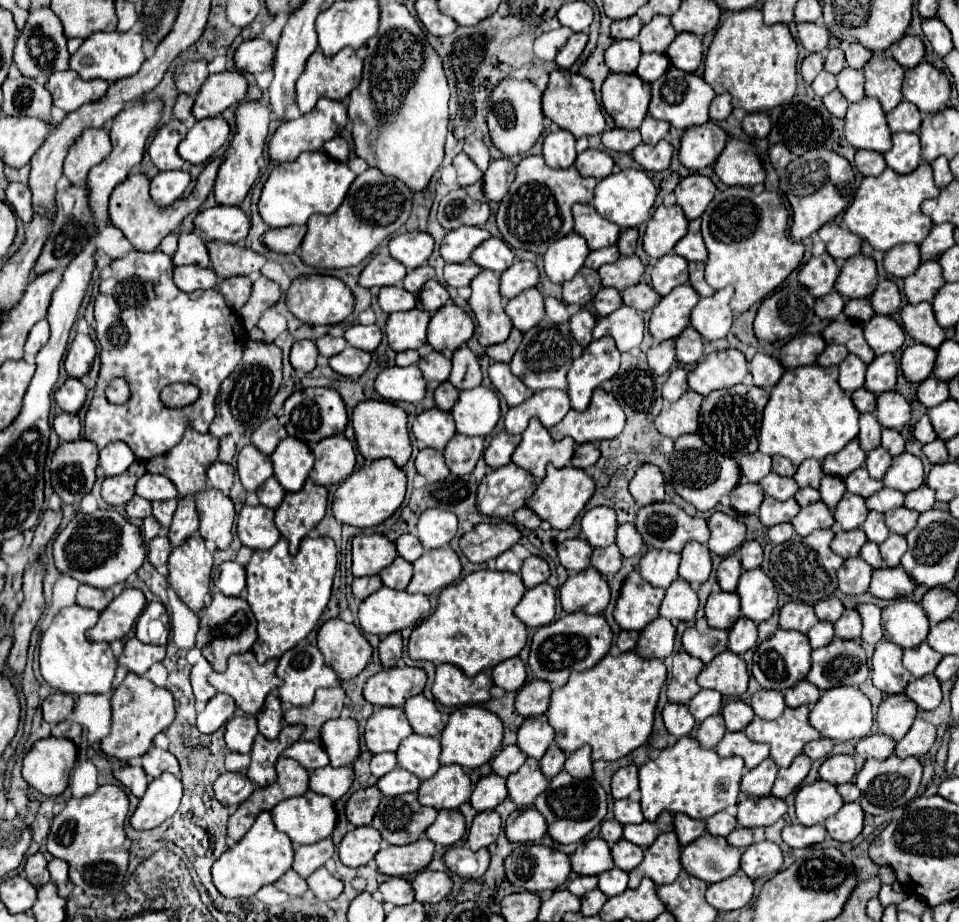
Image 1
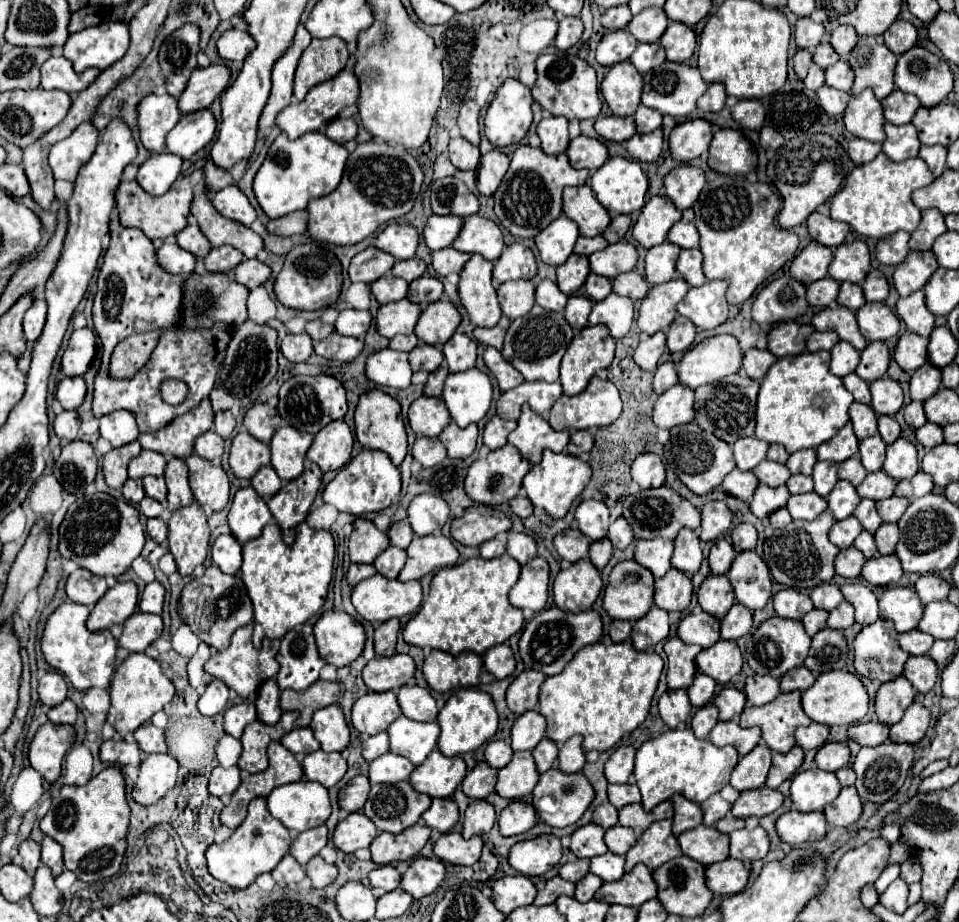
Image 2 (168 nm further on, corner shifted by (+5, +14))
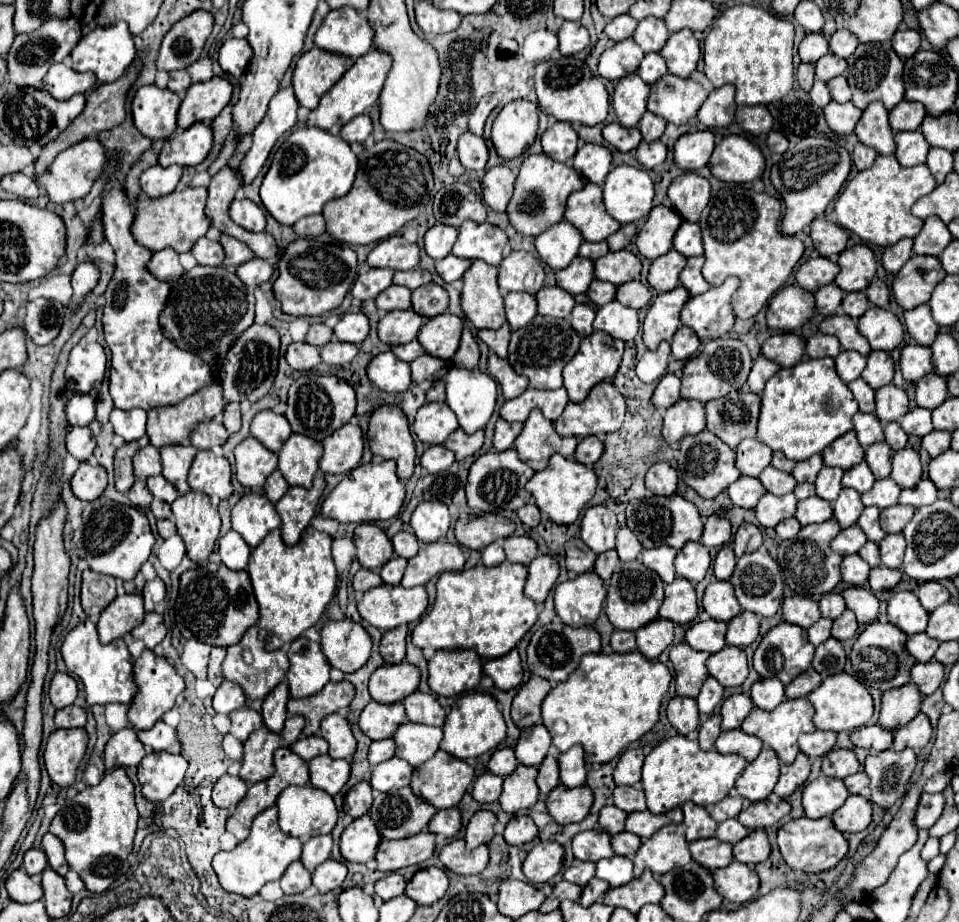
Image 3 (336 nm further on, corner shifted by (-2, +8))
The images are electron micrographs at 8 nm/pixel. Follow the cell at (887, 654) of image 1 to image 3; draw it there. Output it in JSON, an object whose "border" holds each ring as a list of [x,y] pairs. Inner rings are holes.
{"border":[[[883,622],[869,624],[859,634],[859,638],[851,650],[851,664],[853,664],[855,678],[859,682],[863,682],[867,688],[875,688],[881,692],[907,684],[911,680],[909,672],[911,672],[911,666],[915,664],[915,658],[905,650],[905,638],[907,636],[889,622],[887,624],[883,624]]]}

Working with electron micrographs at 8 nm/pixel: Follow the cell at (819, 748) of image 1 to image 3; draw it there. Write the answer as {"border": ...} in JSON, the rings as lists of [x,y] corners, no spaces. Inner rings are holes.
{"border":[[[815,730],[811,734],[803,734],[799,738],[799,748],[803,754],[817,758],[817,756],[825,756],[829,750],[833,750],[837,740],[835,732],[825,732],[825,730]]]}

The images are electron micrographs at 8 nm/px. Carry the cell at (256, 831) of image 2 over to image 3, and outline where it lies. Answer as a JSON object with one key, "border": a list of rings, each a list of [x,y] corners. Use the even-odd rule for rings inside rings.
{"border":[[[267,808],[261,814],[255,816],[253,828],[247,840],[237,844],[235,850],[231,852],[219,852],[213,858],[213,868],[219,876],[221,886],[227,892],[235,892],[241,896],[255,896],[263,884],[279,880],[287,866],[301,856],[301,842],[293,836],[287,836],[281,832],[277,824],[277,808]]]}

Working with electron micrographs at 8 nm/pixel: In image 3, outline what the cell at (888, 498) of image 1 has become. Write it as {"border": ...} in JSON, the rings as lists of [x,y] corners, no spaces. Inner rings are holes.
{"border":[[[883,478],[883,480],[875,480],[873,488],[861,494],[861,502],[865,506],[877,506],[879,510],[883,510],[897,504],[899,494],[901,494],[901,488],[891,478]]]}

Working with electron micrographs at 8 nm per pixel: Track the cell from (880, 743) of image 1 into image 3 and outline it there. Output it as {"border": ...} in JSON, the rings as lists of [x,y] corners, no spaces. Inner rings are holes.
{"border":[[[863,726],[851,732],[851,742],[859,748],[865,748],[869,752],[883,752],[889,750],[893,744],[893,732],[883,730],[881,726]]]}

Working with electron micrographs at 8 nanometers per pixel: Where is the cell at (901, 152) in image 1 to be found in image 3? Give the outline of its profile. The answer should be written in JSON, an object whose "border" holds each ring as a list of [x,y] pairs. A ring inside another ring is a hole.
{"border":[[[919,130],[913,132],[897,132],[895,134],[895,144],[897,144],[897,160],[901,166],[917,166],[925,164],[927,152],[929,152],[929,142]]]}

